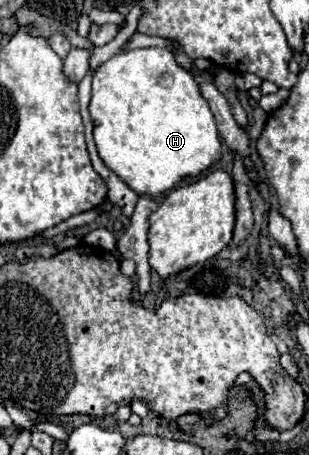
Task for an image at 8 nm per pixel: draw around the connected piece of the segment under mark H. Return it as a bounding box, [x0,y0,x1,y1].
[88,47,222,197]

